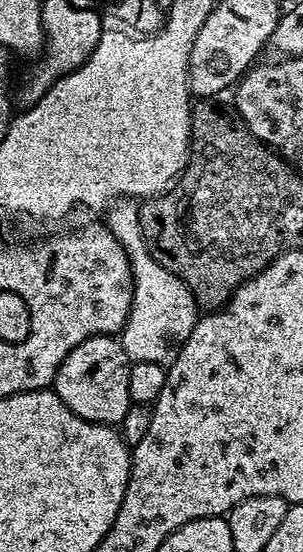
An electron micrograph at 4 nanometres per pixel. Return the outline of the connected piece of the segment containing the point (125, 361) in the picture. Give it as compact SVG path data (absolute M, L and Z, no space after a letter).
M109 334L92 336L84 344L76 344L64 364L56 372L52 389L54 393L80 416L89 422L117 427L124 420L128 408L132 405L128 392L128 372L132 363L124 352L121 341Z

